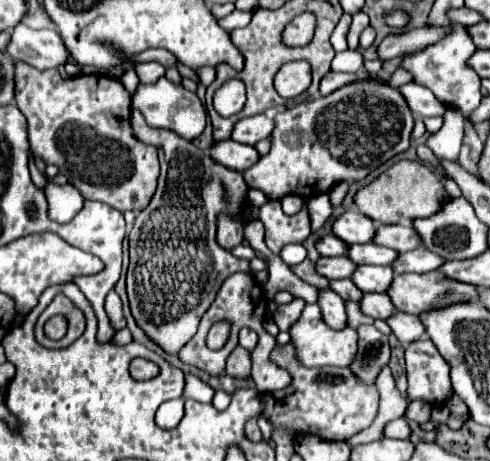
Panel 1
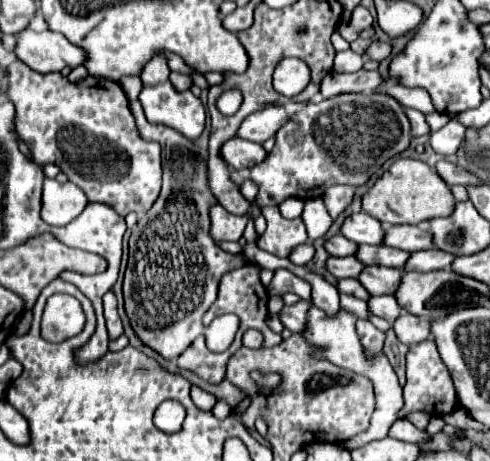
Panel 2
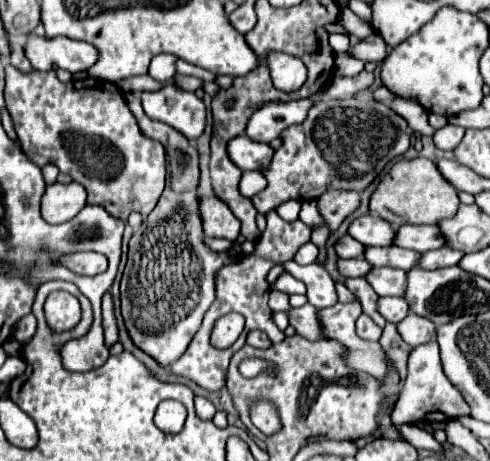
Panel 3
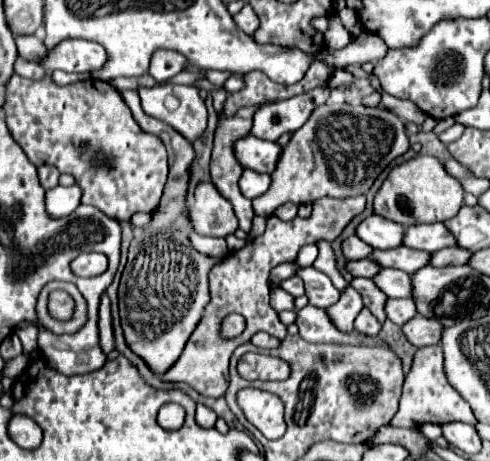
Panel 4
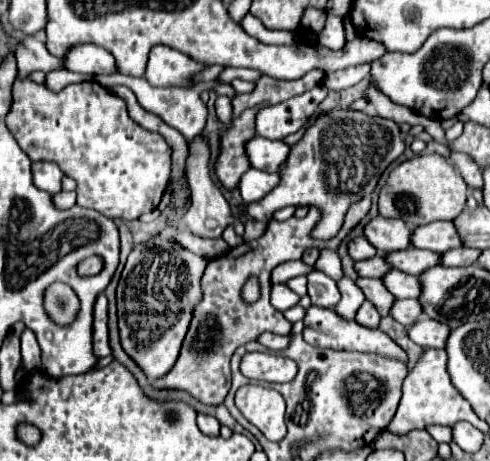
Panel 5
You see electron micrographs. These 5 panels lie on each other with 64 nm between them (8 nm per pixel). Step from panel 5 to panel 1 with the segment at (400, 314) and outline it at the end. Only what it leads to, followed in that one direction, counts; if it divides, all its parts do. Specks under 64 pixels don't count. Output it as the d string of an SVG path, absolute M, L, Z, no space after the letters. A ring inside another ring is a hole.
M364 294L360 304L362 304L362 312L372 318L388 320L396 312L388 294Z

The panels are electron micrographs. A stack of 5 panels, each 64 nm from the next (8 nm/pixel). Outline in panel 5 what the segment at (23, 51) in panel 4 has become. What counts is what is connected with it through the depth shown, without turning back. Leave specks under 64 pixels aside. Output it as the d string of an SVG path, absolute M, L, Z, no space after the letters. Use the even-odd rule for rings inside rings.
M24 36L24 52L16 56L18 62L18 80L26 80L32 72L52 72L52 70L64 70L64 60L54 58L46 46L30 36Z

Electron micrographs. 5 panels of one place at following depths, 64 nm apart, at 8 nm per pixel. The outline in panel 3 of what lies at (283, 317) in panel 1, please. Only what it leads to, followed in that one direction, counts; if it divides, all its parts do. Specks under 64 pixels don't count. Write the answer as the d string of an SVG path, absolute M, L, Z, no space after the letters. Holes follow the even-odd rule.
M312 304L292 308L288 314L290 314L290 324L306 340L322 340L324 338L324 330L318 320L318 310Z

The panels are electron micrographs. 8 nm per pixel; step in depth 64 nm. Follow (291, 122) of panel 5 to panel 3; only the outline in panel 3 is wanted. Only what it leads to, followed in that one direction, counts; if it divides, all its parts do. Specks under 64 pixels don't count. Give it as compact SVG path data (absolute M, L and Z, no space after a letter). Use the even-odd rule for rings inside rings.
M316 92L308 98L302 100L292 100L292 102L268 102L264 104L266 108L258 108L246 128L246 134L252 140L258 142L272 142L278 138L288 126L292 124L302 124L306 120L308 110L312 104L324 96L324 92Z

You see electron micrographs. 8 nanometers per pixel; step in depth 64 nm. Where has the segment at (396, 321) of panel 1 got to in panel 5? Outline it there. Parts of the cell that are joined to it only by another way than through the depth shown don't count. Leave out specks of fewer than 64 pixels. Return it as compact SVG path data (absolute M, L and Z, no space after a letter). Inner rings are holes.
M426 316L420 318L410 330L408 330L410 338L418 344L418 346L424 346L424 348L446 348L446 340L448 340L448 334L450 334L450 326L448 324L442 324L438 320L430 320Z

